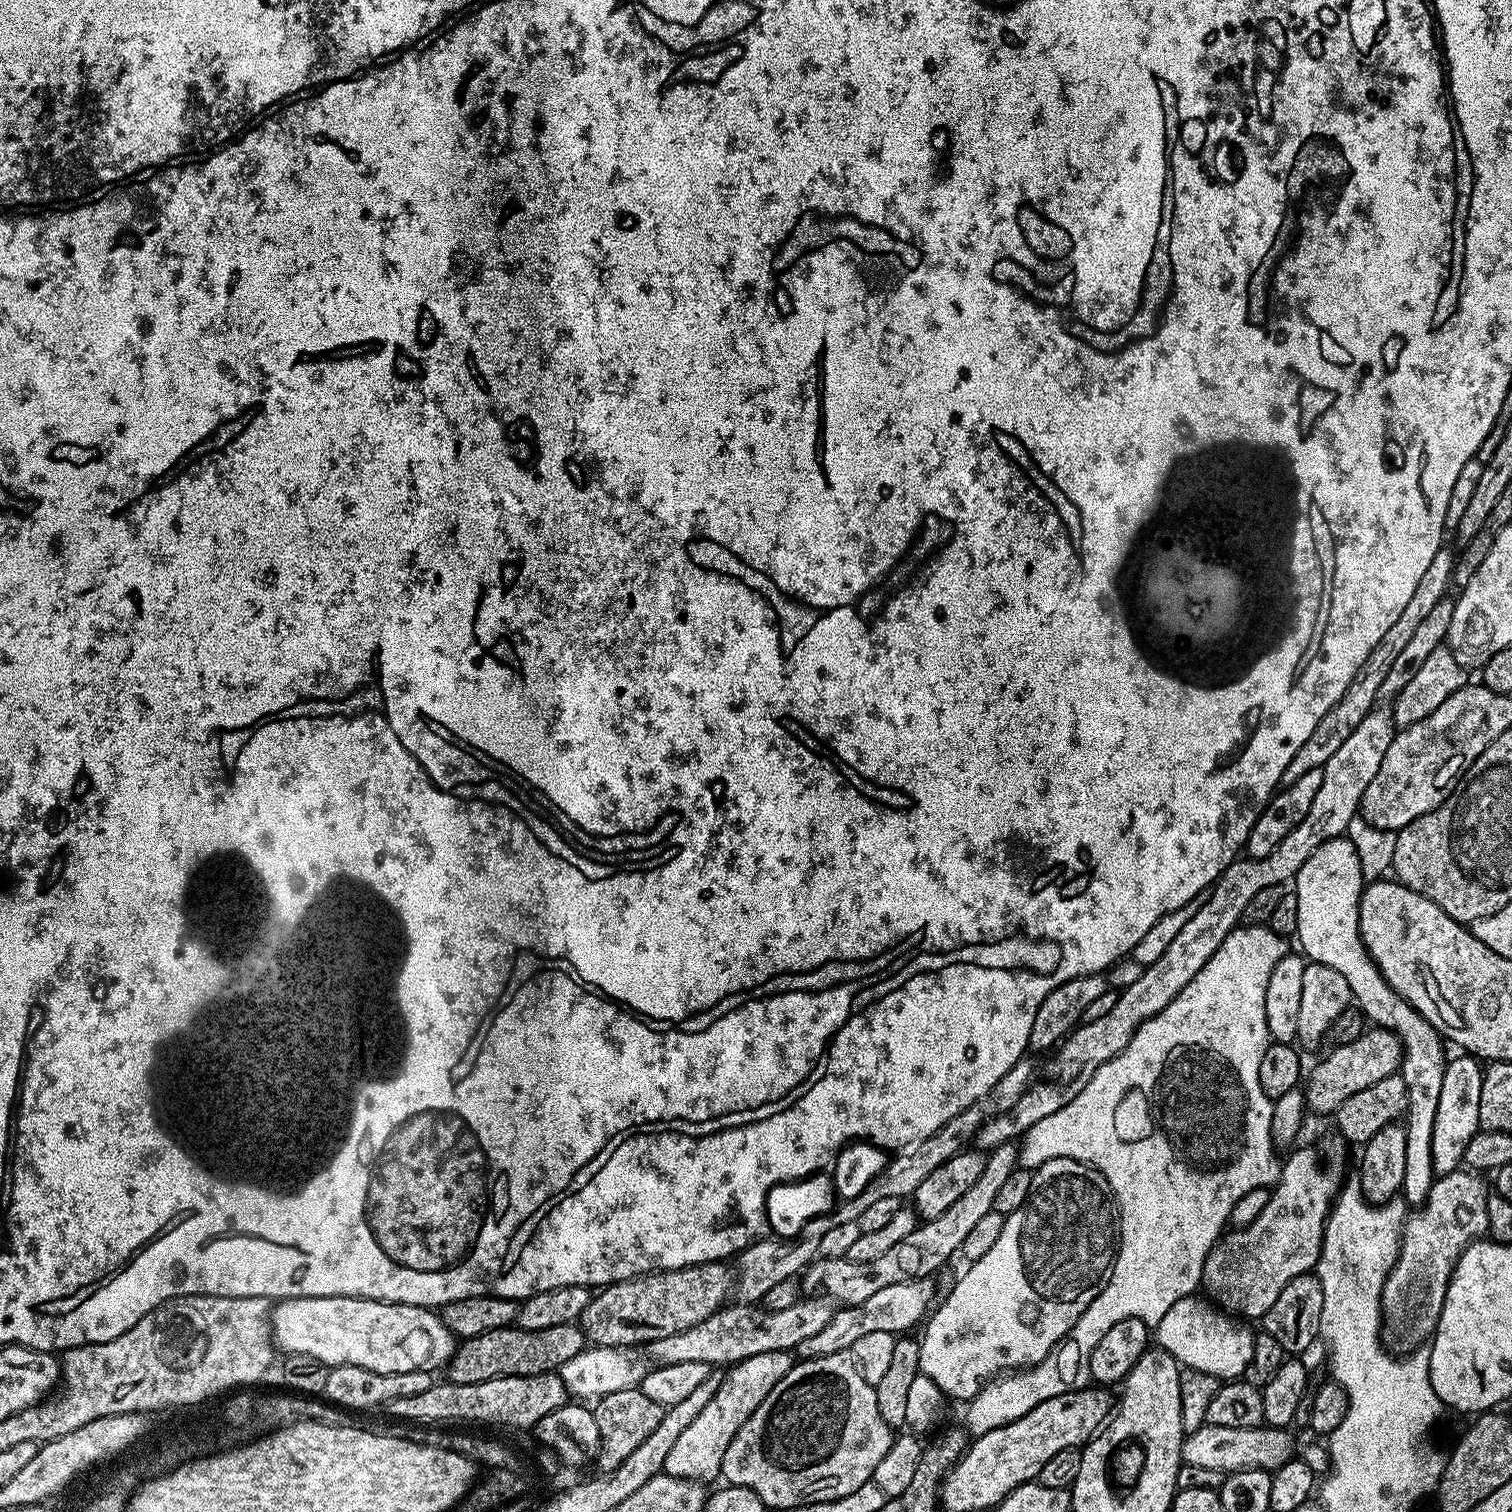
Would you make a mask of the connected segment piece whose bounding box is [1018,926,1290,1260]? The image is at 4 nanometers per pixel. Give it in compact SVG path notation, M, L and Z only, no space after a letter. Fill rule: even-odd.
M1237 926L1234 931L1226 938L1226 942L1222 942L1222 946L1218 946L1218 950L1210 958L1210 962L1206 962L1206 966L1202 966L1202 970L1198 970L1198 974L1194 974L1194 978L1180 993L1173 998L1170 1006L1166 1006L1158 1014L1154 1014L1146 1022L1142 1022L1142 1026L1138 1026L1138 1030L1134 1034L1134 1038L1130 1038L1130 1042L1126 1046L1126 1050L1122 1050L1122 1054L1118 1054L1114 1058L1110 1058L1108 1064L1098 1066L1098 1074L1094 1074L1094 1078L1090 1082L1086 1082L1086 1090L1074 1098L1074 1102L1070 1102L1066 1106L1062 1106L1062 1110L1058 1114L1052 1114L1050 1118L1042 1118L1042 1122L1038 1122L1034 1128L1025 1132L1019 1141L1020 1158L1019 1167L1035 1170L1044 1165L1045 1160L1053 1160L1054 1158L1070 1158L1071 1160L1081 1160L1083 1164L1089 1164L1092 1168L1098 1169L1106 1178L1106 1182L1110 1186L1112 1195L1116 1198L1116 1211L1118 1213L1118 1251L1115 1260L1128 1260L1128 1236L1160 1236L1160 1228L1220 1228L1229 1223L1229 1216L1234 1209L1234 1204L1238 1202L1244 1194L1250 1190L1258 1190L1259 1188L1267 1188L1275 1185L1280 1178L1280 1170L1282 1167L1281 1157L1278 1155L1278 1149L1272 1142L1272 1131L1270 1130L1270 1118L1272 1117L1272 1106L1274 1101L1266 1094L1262 1094L1262 1082L1258 1082L1258 1066L1262 1066L1262 1054L1266 1054L1270 1037L1268 1035L1268 1027L1266 1026L1266 985L1270 982L1270 970L1274 970L1274 966L1278 966L1278 962L1282 962L1282 958L1289 955L1289 941L1285 937L1279 936L1268 926L1261 927L1243 927Z

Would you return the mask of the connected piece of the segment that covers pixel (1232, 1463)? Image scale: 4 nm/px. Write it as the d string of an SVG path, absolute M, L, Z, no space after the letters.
M1204 1424L1198 1430L1187 1433L1180 1450L1180 1459L1190 1466L1202 1466L1206 1470L1218 1470L1225 1474L1261 1468L1264 1472L1275 1472L1277 1468L1293 1459L1291 1431L1283 1428L1231 1428Z

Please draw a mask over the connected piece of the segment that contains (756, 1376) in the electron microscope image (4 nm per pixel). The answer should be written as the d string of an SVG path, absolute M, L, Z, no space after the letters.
M791 1351L767 1352L766 1354L754 1354L754 1358L746 1358L742 1362L731 1365L723 1373L718 1390L706 1407L686 1430L682 1430L678 1437L678 1443L670 1449L666 1458L664 1472L670 1476L686 1478L687 1480L698 1480L709 1482L720 1476L722 1458L726 1458L726 1446L734 1442L734 1434L742 1430L742 1422L762 1406L762 1398L786 1378L794 1363L794 1356Z

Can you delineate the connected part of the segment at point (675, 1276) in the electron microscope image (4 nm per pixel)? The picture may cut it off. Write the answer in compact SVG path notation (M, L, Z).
M715 1260L705 1264L695 1264L689 1268L649 1272L647 1276L635 1276L632 1280L623 1280L617 1284L607 1285L593 1295L592 1300L582 1310L578 1321L584 1332L584 1339L589 1345L597 1348L631 1348L647 1346L658 1338L670 1338L670 1334L682 1334L690 1326L698 1326L710 1314L719 1312L725 1307L727 1296L734 1292L734 1272L727 1263Z

